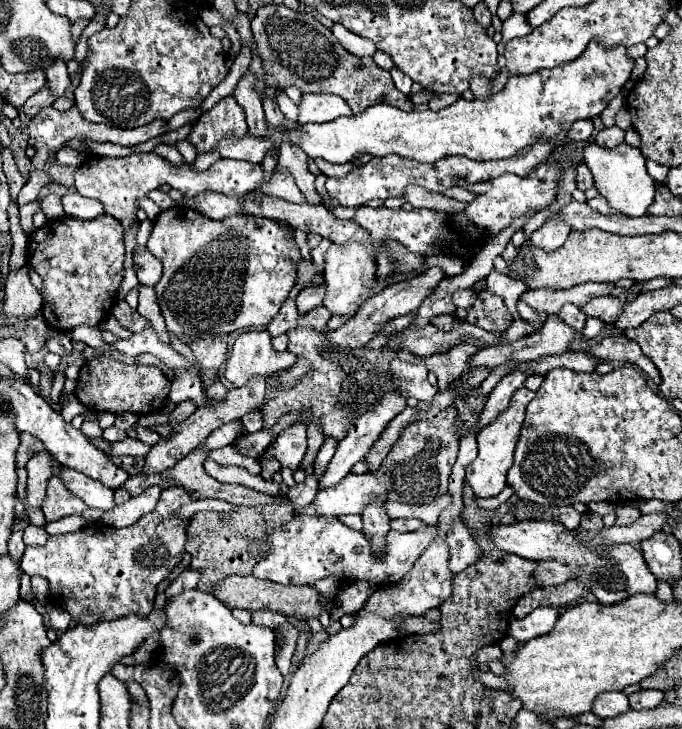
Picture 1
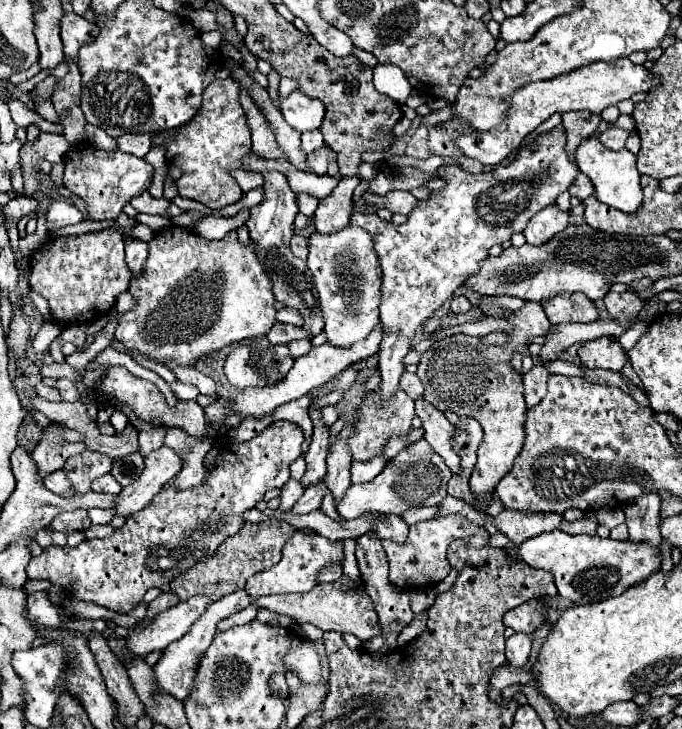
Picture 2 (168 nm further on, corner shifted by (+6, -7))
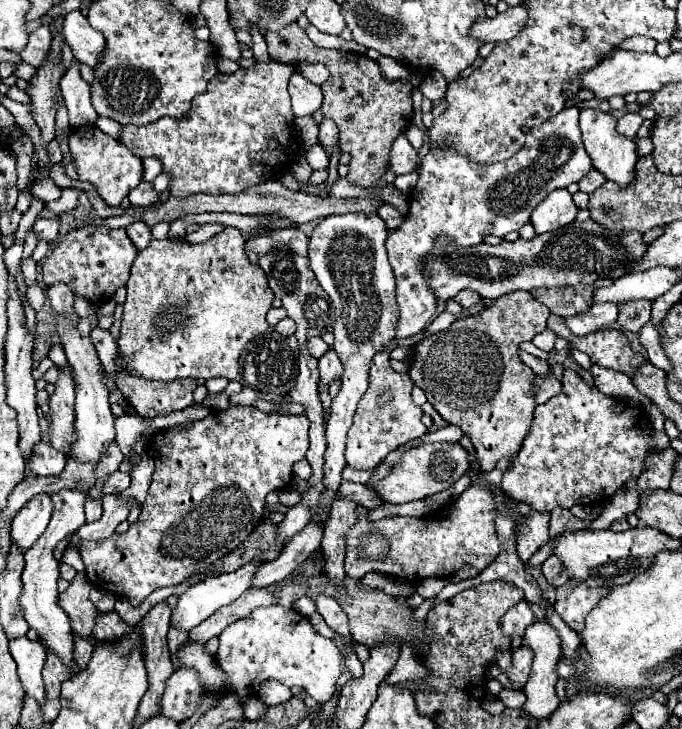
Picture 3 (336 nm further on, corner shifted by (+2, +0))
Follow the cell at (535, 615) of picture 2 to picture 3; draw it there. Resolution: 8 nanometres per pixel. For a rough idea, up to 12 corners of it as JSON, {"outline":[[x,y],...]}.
{"outline":[[526,600],[512,606],[502,618],[504,634],[524,636],[534,624]]}

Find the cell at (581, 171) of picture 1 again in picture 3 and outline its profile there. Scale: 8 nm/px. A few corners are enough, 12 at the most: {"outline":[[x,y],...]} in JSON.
{"outline":[[590,170],[580,182],[580,190],[592,194],[606,178]]}

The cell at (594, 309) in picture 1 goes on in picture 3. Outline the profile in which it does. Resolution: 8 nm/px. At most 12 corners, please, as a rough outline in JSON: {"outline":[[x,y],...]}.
{"outline":[[536,288],[552,314],[570,318],[592,306],[592,288]]}

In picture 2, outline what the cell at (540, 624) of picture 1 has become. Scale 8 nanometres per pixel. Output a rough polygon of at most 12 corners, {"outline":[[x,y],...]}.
{"outline":[[530,635],[506,639],[506,659],[524,667],[530,657]]}

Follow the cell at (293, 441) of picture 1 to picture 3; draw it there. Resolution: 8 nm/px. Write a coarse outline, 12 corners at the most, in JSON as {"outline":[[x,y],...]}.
{"outline":[[230,406],[156,432],[124,534],[80,542],[140,606],[232,552],[292,484],[306,416]]}

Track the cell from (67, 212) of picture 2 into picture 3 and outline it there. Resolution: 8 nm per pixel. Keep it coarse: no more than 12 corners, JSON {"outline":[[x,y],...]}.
{"outline":[[38,218],[34,232],[44,242],[58,236],[58,218]]}

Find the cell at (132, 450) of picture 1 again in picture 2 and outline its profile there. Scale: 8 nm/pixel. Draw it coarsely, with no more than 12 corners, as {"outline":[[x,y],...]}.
{"outline":[[84,451],[66,461],[74,493],[88,493],[94,479],[112,469],[112,459]]}

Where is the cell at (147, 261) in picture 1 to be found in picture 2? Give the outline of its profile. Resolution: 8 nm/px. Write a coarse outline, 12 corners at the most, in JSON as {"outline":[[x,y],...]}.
{"outline":[[138,239],[126,243],[126,263],[134,275],[142,271],[148,245]]}

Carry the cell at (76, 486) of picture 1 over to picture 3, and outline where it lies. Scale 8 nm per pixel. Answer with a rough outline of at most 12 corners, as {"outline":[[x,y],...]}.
{"outline":[[40,442],[34,450],[36,476],[58,476],[66,458]]}

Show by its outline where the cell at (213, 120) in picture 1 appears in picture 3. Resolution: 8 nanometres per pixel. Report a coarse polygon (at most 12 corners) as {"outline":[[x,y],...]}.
{"outline":[[282,62],[218,74],[182,120],[122,126],[170,194],[236,194],[298,154]]}

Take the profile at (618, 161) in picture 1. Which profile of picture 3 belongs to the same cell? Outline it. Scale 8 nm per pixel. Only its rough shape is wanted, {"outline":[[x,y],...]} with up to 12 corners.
{"outline":[[580,110],[594,170],[620,188],[636,180],[636,144],[616,120]]}

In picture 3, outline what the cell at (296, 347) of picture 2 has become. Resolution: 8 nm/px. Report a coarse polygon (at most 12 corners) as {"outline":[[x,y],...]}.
{"outline":[[310,338],[306,348],[314,358],[330,350],[322,338]]}

